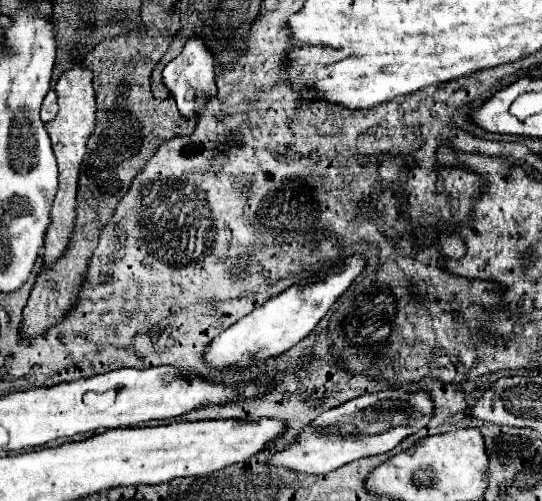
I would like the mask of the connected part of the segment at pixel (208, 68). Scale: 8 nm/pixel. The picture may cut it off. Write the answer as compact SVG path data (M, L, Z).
M194 36L186 42L182 54L178 54L162 72L164 76L164 84L168 86L168 90L172 92L172 96L178 102L178 110L180 114L184 114L184 118L192 118L200 112L200 106L208 102L208 98L212 98L212 94L216 94L216 84L214 84L214 58L208 52L204 40L200 36Z

